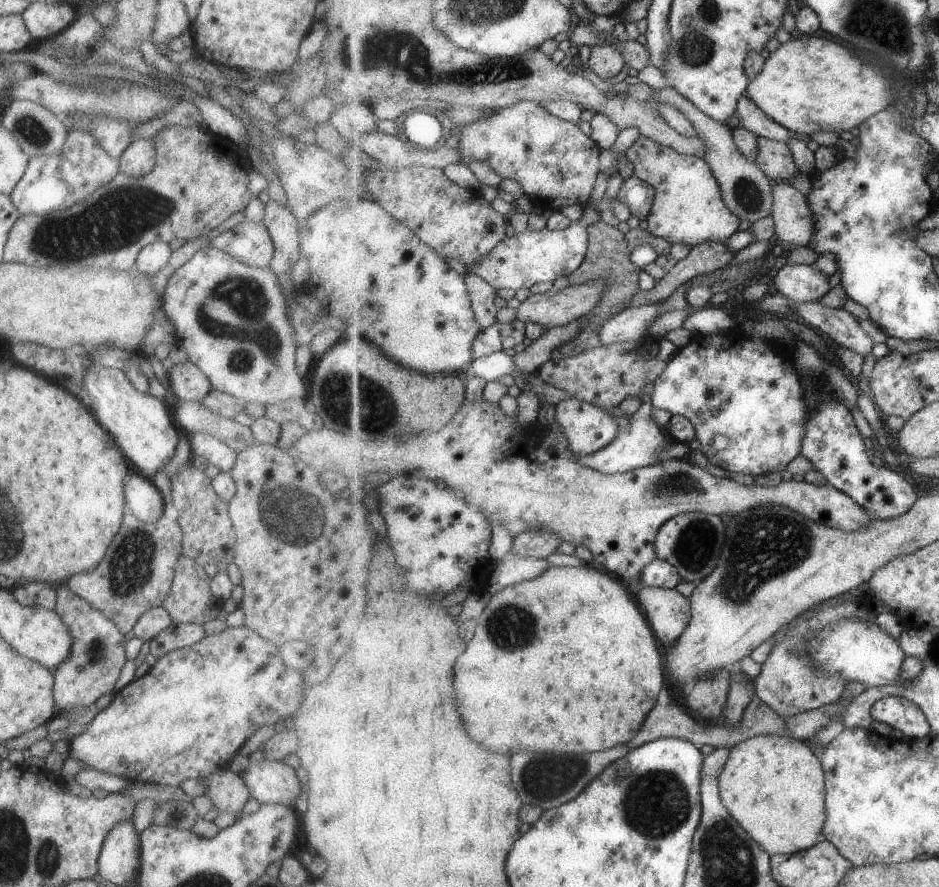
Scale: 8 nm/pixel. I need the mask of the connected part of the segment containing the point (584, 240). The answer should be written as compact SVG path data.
M573 221L565 230L524 230L515 236L505 238L493 250L473 266L466 266L466 272L487 280L493 288L531 288L539 282L555 282L561 276L571 276L586 259L590 250L590 225Z

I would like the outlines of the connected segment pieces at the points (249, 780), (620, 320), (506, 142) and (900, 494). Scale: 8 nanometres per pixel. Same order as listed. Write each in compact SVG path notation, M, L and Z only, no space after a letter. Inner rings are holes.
M263 759L262 762L248 764L245 770L239 774L251 797L265 804L285 804L292 806L297 802L297 796L301 794L299 778L295 776L295 770L289 768L282 761L270 761Z
M661 301L628 308L611 317L599 330L601 344L640 342L649 332L649 326L661 316Z
M521 100L513 106L495 109L493 114L461 126L459 131L455 129L455 133L463 152L463 156L455 158L455 162L466 167L473 163L487 162L502 178L511 178L520 183L531 204L541 211L560 210L571 204L578 204L583 208L592 202L592 194L601 171L602 149L577 124L553 116L540 102Z
M825 395L819 408L808 417L806 426L802 456L835 488L846 492L857 504L867 508L873 519L894 519L906 515L920 499L907 478L897 474L896 470L884 469L871 462L871 453L865 448L865 438L855 424L853 412L837 396Z

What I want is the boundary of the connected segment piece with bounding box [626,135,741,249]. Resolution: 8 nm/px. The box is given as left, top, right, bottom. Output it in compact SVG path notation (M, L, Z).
M643 135L626 150L626 157L633 164L635 174L648 181L655 190L647 220L647 229L653 236L685 244L692 249L705 240L723 243L739 230L741 218L725 204L722 187L705 159L677 152Z

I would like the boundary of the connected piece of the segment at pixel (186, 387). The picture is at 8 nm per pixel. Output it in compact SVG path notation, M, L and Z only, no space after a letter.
M188 360L174 364L169 372L166 372L166 377L177 399L200 403L211 390L207 376Z

